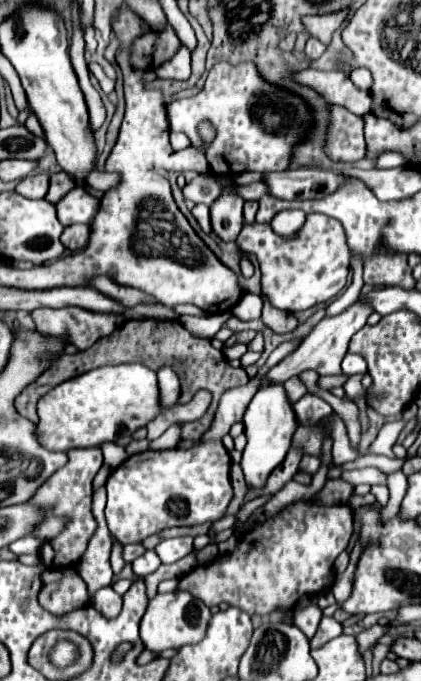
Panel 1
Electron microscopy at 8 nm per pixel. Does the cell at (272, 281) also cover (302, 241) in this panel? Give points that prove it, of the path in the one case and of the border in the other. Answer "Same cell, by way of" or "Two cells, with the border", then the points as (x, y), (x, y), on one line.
Same cell, by way of (270, 276), (292, 271)

